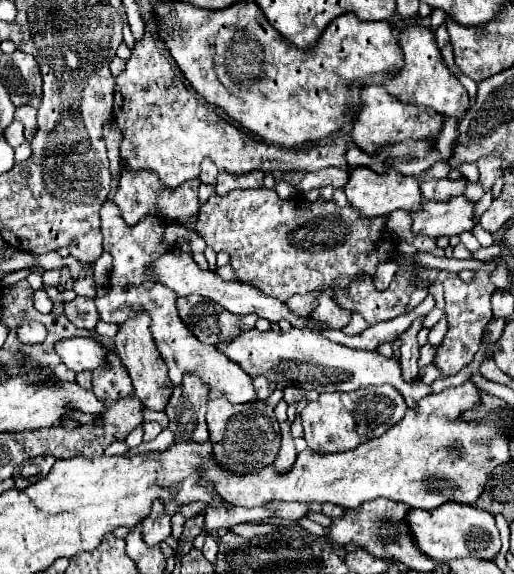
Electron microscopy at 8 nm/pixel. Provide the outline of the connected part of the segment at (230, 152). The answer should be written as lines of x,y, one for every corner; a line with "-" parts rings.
144,31
144,37
136,41
124,71
116,75
112,119
122,131
120,157
124,159
124,167
128,171
154,171
168,189
198,177
202,159
206,157
212,159
220,171
232,175
276,169
284,173
318,173
324,167
348,169
344,159
348,141
344,139
304,149
272,147
272,151
264,151
260,139
248,137
248,133
224,121
210,103
198,99
196,93
192,95
190,85
172,63
162,41
150,31

